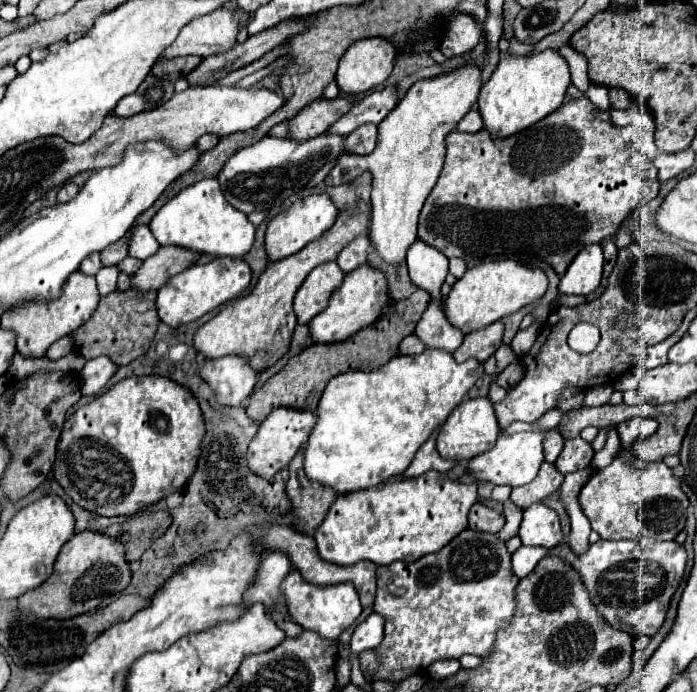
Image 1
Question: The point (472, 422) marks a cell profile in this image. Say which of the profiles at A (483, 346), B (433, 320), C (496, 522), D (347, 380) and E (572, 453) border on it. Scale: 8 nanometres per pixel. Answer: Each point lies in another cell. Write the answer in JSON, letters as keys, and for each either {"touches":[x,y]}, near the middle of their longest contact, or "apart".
{"A":"apart","B":"apart","C":"apart","D":{"touches":[451,412]},"E":"apart"}

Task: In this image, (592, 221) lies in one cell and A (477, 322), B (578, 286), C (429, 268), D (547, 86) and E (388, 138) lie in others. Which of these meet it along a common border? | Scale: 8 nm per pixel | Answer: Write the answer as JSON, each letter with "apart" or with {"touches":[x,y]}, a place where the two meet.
{"A":{"touches":[501,259]},"B":{"touches":[577,255]},"C":{"touches":[434,247]},"D":{"touches":[520,130]},"E":{"touches":[435,181]}}

